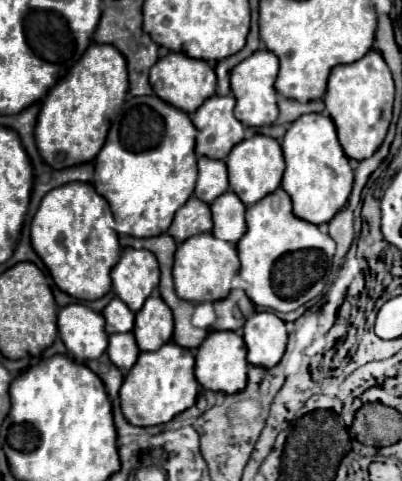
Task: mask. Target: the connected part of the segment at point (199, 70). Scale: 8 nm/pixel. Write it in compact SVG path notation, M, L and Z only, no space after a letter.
M169 53L169 55L161 57L151 67L149 81L151 81L151 87L157 93L157 97L161 97L169 105L173 105L185 113L193 113L195 109L199 109L199 105L203 105L203 101L207 97L215 95L215 85L217 85L217 77L215 77L215 71L211 69L211 65L207 61L187 57L185 53Z

